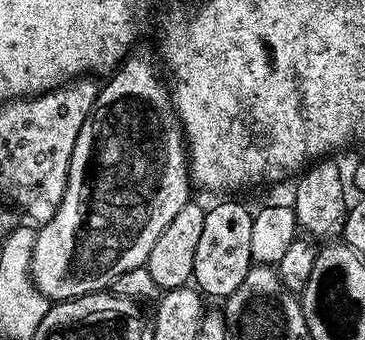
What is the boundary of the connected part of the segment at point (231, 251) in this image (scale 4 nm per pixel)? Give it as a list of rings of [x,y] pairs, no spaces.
[[[220,200],[217,206],[208,206],[202,220],[202,236],[198,240],[198,249],[194,251],[194,279],[195,289],[209,299],[223,300],[231,296],[234,288],[246,280],[246,272],[251,270],[254,263],[250,256],[250,231],[254,229],[252,223],[253,211],[247,210],[236,200]]]

